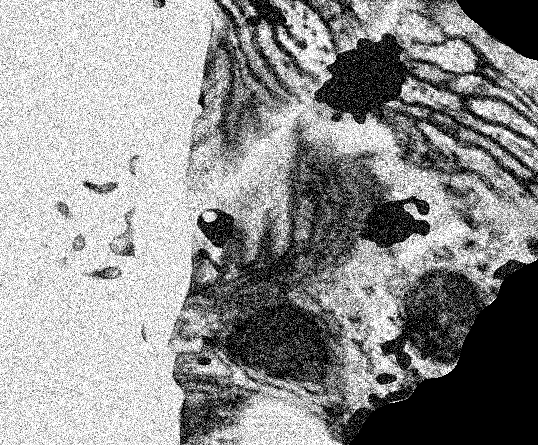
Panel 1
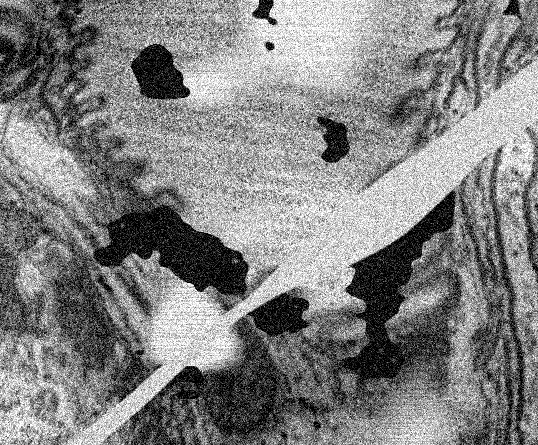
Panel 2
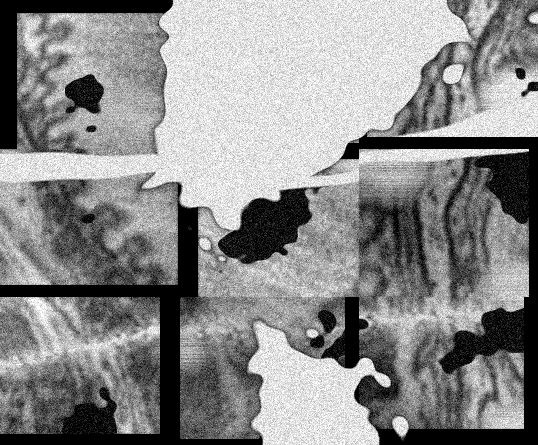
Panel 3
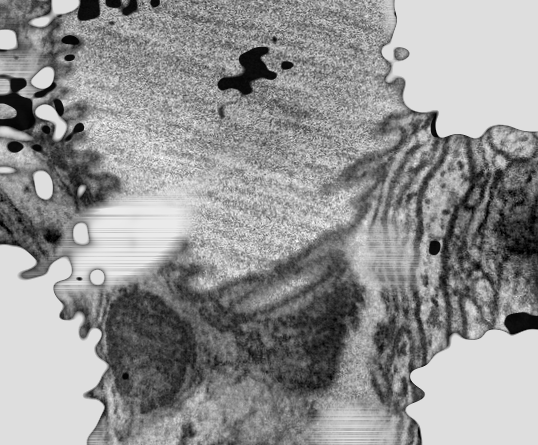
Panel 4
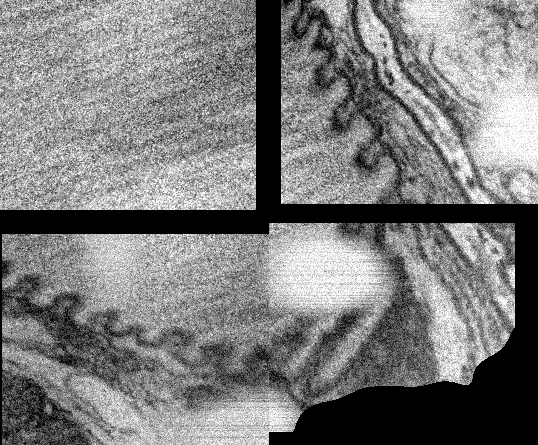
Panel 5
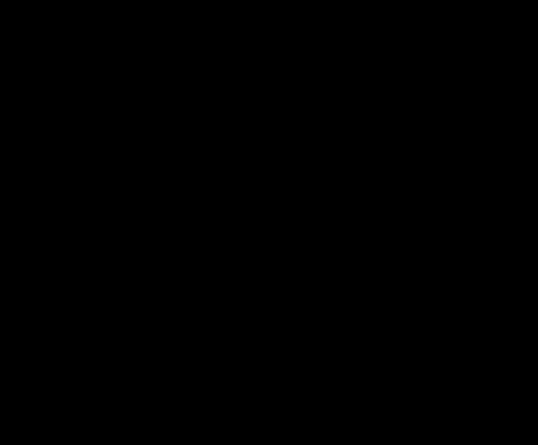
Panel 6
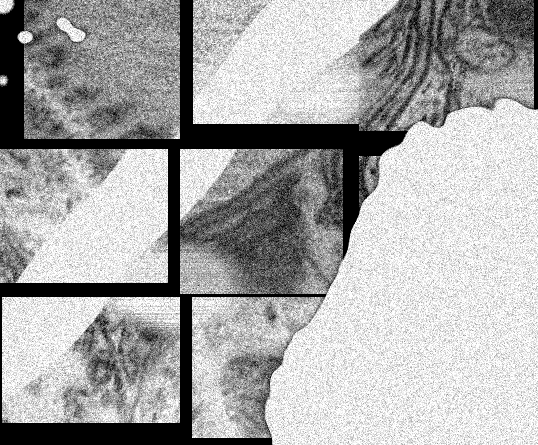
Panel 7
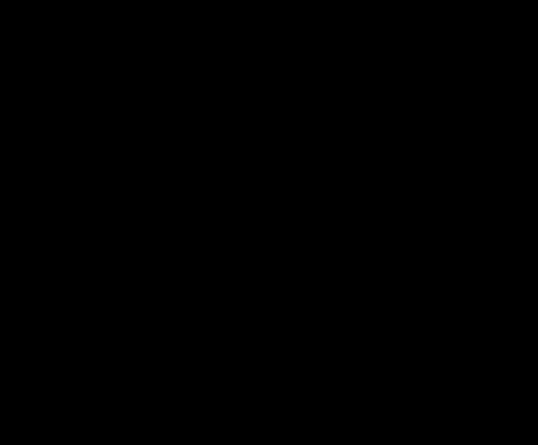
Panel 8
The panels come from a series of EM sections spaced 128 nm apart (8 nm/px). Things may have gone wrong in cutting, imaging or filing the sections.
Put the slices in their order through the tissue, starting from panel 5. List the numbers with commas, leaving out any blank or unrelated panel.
5, 3, 2, 4, 1, 7

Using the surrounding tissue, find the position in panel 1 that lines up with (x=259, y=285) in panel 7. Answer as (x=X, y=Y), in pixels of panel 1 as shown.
(x=336, y=217)

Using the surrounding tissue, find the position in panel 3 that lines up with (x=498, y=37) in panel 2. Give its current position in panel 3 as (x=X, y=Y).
(x=473, y=23)

